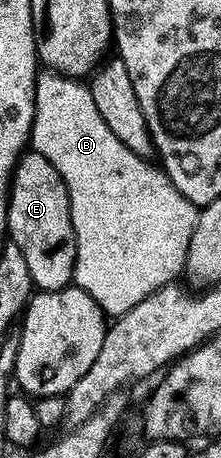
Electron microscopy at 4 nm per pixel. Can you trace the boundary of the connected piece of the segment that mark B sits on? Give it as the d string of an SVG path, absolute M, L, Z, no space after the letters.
M39 71L34 87L34 125L30 131L30 144L33 151L48 158L48 162L56 166L60 178L64 178L76 234L73 283L84 289L107 317L123 316L132 310L132 306L144 302L148 294L183 275L188 242L192 242L192 230L198 221L199 205L184 198L157 163L128 150L128 146L108 130L108 122L100 118L100 110L96 110L96 102L92 102L90 89L81 79L55 71Z

